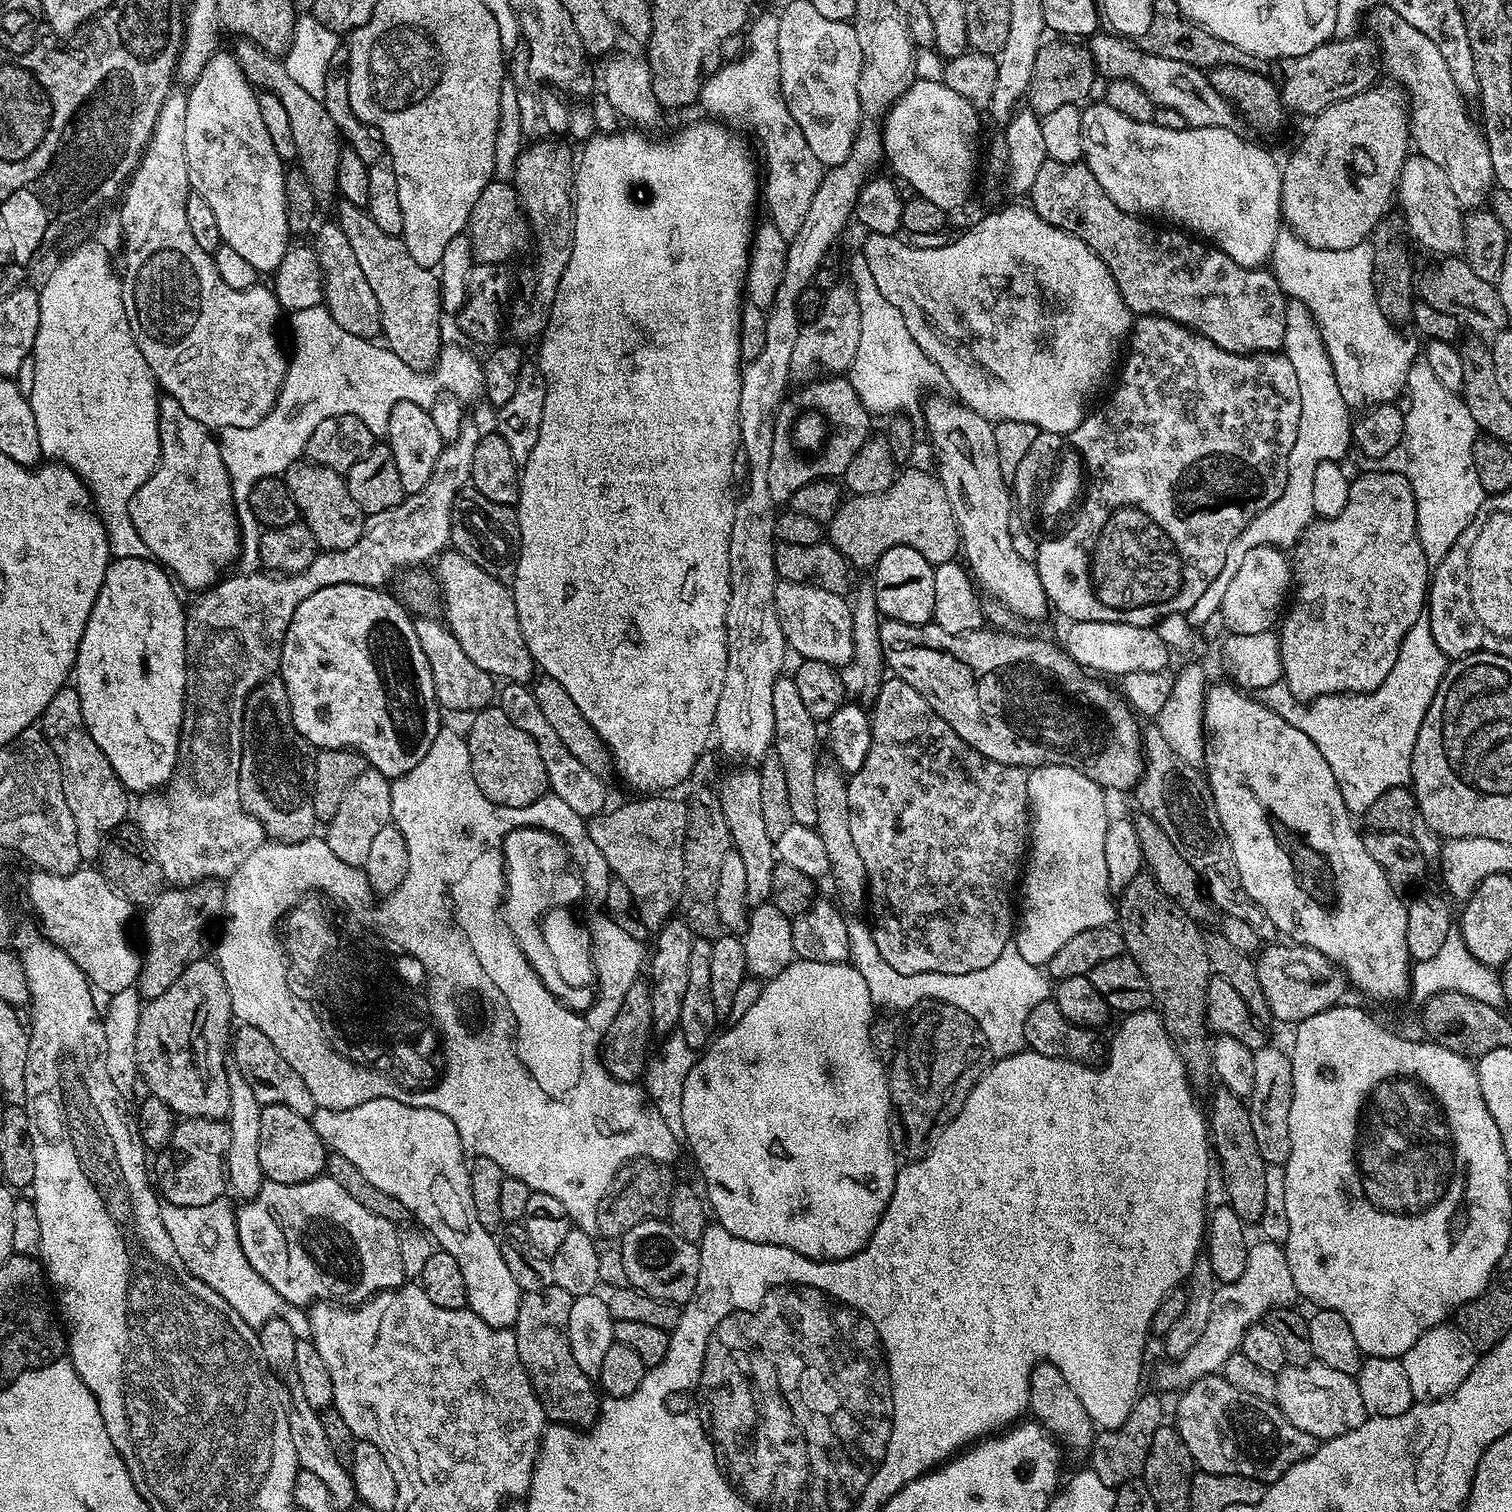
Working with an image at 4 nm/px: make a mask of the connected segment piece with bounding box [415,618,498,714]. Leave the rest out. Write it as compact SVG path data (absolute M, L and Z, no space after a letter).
M420 618L420 620L417 619L415 621L416 633L418 634L418 642L422 642L422 650L426 654L426 662L430 662L430 674L434 678L436 700L439 702L441 709L448 711L449 708L452 712L475 714L481 712L483 708L489 707L498 692L497 681L486 670L478 670L478 666L474 666L474 662L470 662L470 658L466 658L466 650L462 650L462 646L458 646L458 638L454 638L454 634L448 631L447 625L441 619L424 619L428 618Z

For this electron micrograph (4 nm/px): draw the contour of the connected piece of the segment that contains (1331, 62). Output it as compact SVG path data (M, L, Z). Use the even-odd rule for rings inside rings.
M1333 38L1327 44L1321 44L1318 51L1305 56L1287 57L1280 66L1278 89L1281 104L1285 109L1292 111L1293 108L1307 118L1314 118L1334 102L1356 96L1377 83L1376 60L1364 53L1364 44L1360 38Z

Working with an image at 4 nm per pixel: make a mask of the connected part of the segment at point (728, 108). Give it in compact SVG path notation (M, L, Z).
M760 16L751 25L752 33L746 40L746 51L729 59L709 76L700 91L699 103L709 112L709 117L728 126L737 126L745 120L752 127L760 143L762 160L762 200L772 211L771 221L788 241L798 234L804 218L818 190L826 165L818 162L810 142L802 132L794 114L790 112L788 99L784 97L780 81L780 55L778 54L778 28L780 16Z

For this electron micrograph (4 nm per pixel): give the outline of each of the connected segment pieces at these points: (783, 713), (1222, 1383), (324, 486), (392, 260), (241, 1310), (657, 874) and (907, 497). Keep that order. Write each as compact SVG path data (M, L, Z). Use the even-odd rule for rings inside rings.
M782 674L774 682L774 751L786 770L786 786L790 789L790 812L792 819L798 824L815 825L816 807L814 806L814 770L818 759L816 752L816 728L817 721L813 720L810 710L802 702L798 694L798 686L791 675Z
M1213 1374L1195 1380L1179 1396L1174 1427L1182 1442L1186 1442L1186 1450L1190 1450L1193 1465L1201 1472L1231 1472L1271 1482L1290 1470L1290 1466L1310 1458L1318 1447L1316 1436L1298 1430L1298 1426L1281 1418L1275 1403L1254 1398L1254 1394L1242 1394L1242 1390L1230 1386L1223 1375ZM1256 1420L1268 1420L1261 1432Z
M297 462L284 471L282 479L298 506L303 523L307 524L323 551L341 552L364 537L366 514L358 502L350 498L347 479L341 473L323 468L321 464Z
M341 203L335 209L335 223L340 225L342 234L346 234L346 242L350 242L350 250L354 250L354 258L358 258L358 266L362 266L362 274L366 274L366 282L370 282L370 290L374 290L374 298L378 298L382 336L391 350L408 366L415 370L432 368L440 353L440 316L442 317L442 293L437 273L431 268L418 266L414 258L406 250L400 236L386 234L386 230L378 227L378 222L370 218L367 210L353 204Z
M221 1198L209 1205L194 1206L193 1208L169 1207L164 1212L164 1225L186 1266L206 1286L218 1290L248 1325L259 1329L267 1320L273 1320L276 1316L283 1315L286 1322L301 1337L311 1337L308 1312L303 1307L295 1304L287 1304L276 1293L274 1286L265 1278L263 1271L257 1265L252 1264L246 1258L245 1247L240 1239L238 1216L227 1204L227 1199Z
M636 798L621 808L605 811L587 821L590 838L598 850L602 850L602 858L606 858L611 875L615 879L626 882L626 890L630 892L636 903L636 914L649 930L659 930L668 923L670 917L679 909L682 890L684 889L684 843L688 829L688 804L680 800L664 800L668 798Z
M920 468L901 471L889 488L873 496L849 495L827 521L826 536L856 570L875 569L882 554L894 546L910 546L934 566L955 561L962 548L946 490L933 473Z

